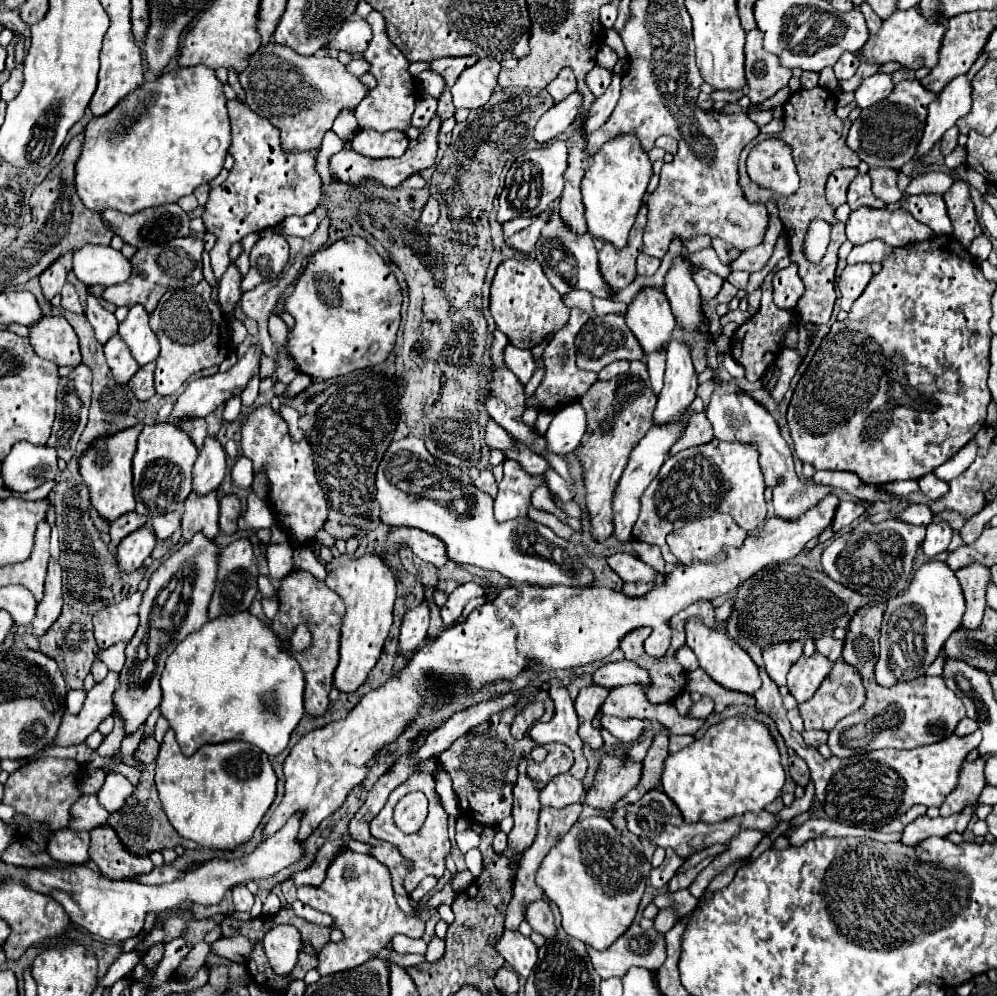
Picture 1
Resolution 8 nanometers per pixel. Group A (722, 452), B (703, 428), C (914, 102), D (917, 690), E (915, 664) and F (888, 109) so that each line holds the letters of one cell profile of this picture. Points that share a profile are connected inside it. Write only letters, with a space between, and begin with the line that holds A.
A
B
C F
D
E

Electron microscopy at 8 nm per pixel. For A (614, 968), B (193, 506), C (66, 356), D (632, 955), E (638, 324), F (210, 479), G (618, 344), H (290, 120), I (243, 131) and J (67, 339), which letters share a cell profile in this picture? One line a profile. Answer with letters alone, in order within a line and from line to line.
A D
B
C J
E
F
G
H
I

